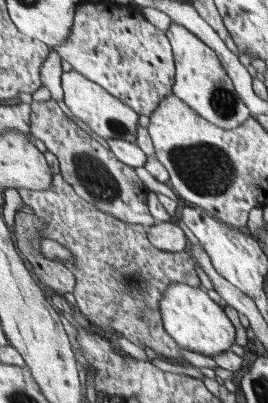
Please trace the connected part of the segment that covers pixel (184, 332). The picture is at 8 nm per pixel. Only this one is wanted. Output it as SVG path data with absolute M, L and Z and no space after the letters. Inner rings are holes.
M172 284L162 298L161 312L169 335L184 350L212 357L228 352L236 344L237 329L225 308L212 301L210 295L198 287Z

